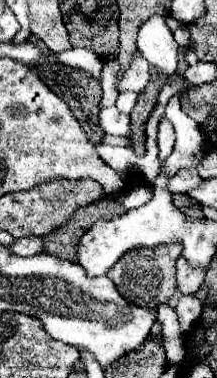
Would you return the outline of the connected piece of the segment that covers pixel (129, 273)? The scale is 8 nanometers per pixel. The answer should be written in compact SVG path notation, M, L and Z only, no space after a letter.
M167 244L167 246L155 246L155 248L135 248L129 250L117 266L113 266L107 276L115 282L117 290L123 298L129 302L143 306L143 308L155 308L171 298L171 294L177 290L175 282L175 260L181 256L179 244Z

